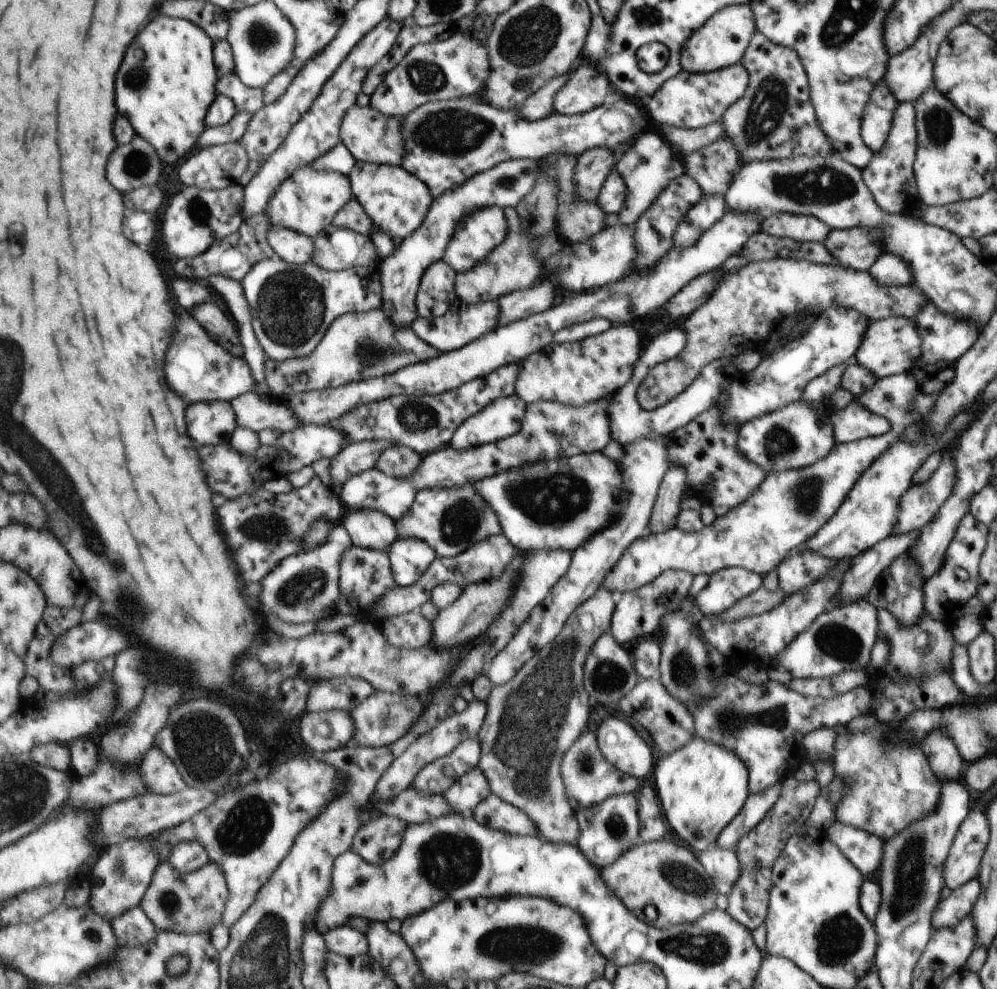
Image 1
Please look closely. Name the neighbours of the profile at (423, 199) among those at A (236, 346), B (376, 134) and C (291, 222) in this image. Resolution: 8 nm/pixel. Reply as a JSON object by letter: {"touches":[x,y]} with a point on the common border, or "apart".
{"A":"apart","B":{"touches":[379,163]},"C":{"touches":[351,186]}}

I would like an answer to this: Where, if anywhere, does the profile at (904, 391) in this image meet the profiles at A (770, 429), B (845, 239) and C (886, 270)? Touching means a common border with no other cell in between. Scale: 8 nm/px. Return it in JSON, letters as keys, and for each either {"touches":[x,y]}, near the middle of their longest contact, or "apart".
{"A":{"touches":[803,466]},"B":"apart","C":"apart"}

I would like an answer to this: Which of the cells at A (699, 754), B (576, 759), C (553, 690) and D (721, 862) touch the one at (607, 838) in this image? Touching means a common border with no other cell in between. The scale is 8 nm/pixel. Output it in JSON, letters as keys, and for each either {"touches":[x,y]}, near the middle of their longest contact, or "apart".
{"A":"apart","B":{"touches":[606,799]},"C":{"touches":[580,827]},"D":"apart"}

